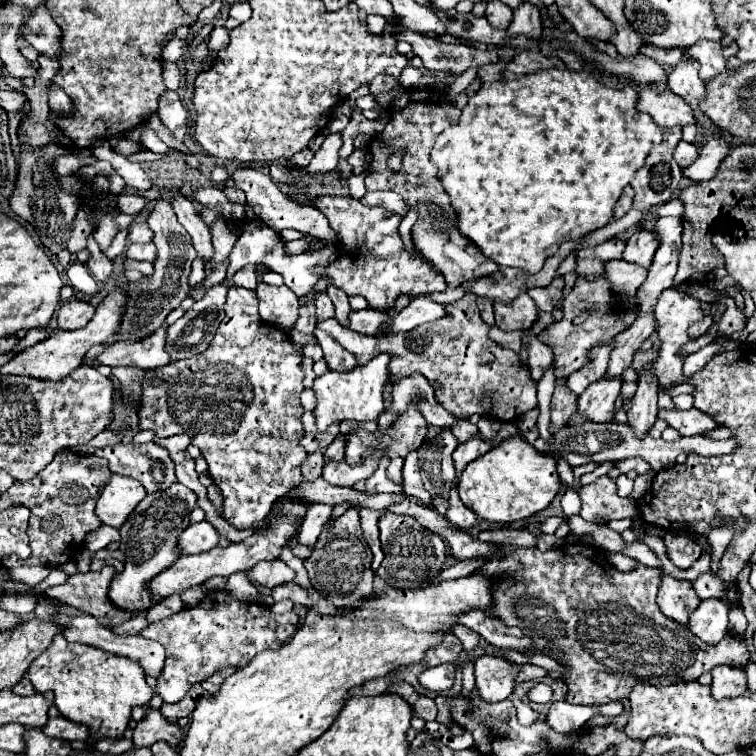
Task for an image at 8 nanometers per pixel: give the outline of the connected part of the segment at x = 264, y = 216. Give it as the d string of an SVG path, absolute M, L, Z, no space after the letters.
M238 166L234 172L232 172L232 180L236 184L236 188L244 190L246 192L246 198L248 198L248 204L252 206L252 210L256 212L256 216L266 224L270 226L274 232L282 232L286 228L294 228L302 234L312 234L316 238L322 238L326 240L328 244L334 244L338 246L338 234L330 228L330 222L326 220L326 216L322 212L318 212L316 208L312 206L300 206L296 204L294 200L290 200L278 186L276 182L272 182L270 176L266 176L264 172L260 172L258 168L252 168L252 166Z

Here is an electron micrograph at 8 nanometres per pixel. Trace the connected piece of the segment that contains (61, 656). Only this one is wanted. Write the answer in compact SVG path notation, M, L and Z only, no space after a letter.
M62 634L54 636L48 650L30 664L28 678L36 692L52 690L54 704L60 714L72 722L88 724L94 740L100 740L100 736L122 736L128 726L132 706L146 706L152 696L152 688L146 684L144 670L138 660L130 660L102 648L68 642Z

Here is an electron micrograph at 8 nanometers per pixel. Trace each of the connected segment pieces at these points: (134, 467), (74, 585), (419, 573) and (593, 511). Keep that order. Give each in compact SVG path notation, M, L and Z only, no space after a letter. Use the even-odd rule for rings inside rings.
M146 442L140 446L114 444L114 446L106 446L106 448L98 448L94 454L108 460L108 468L112 474L132 476L132 478L140 480L148 492L168 488L170 484L176 482L172 458L168 456L168 452L162 446L158 446L154 442ZM154 460L164 464L164 482L156 482L152 476Z
M104 566L98 572L86 572L86 574L74 574L66 580L62 586L52 586L46 590L46 596L60 600L72 608L78 608L82 612L92 614L100 624L106 624L108 628L114 624L122 624L140 612L126 612L112 604L108 598L108 588L112 578L116 576L114 566Z
M384 512L380 516L380 542L384 550L384 560L378 568L378 576L386 580L392 588L422 588L430 584L430 580L440 572L440 566L446 560L446 546L442 538L428 528L424 528L412 516L398 516L392 512Z
M602 476L596 482L582 486L578 490L582 508L580 516L590 522L610 522L614 518L634 518L636 510L628 498L616 494L616 484L612 478Z

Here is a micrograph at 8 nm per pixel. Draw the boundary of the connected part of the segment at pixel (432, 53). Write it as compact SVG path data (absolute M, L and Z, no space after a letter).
M394 30L394 34L396 34L398 40L406 40L412 46L412 52L416 56L420 56L424 68L428 68L428 70L444 70L444 72L452 72L452 74L462 74L470 66L490 64L492 62L490 54L494 56L494 62L498 62L498 58L500 58L498 48L478 50L478 48L470 48L470 46L462 46L462 44L444 44L438 38L428 38L428 36L420 34L420 32L414 32L414 30Z

